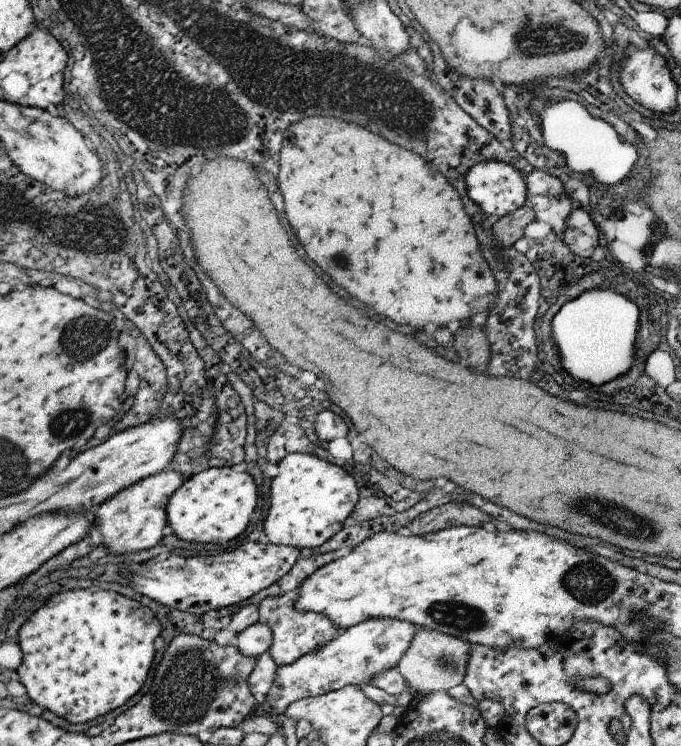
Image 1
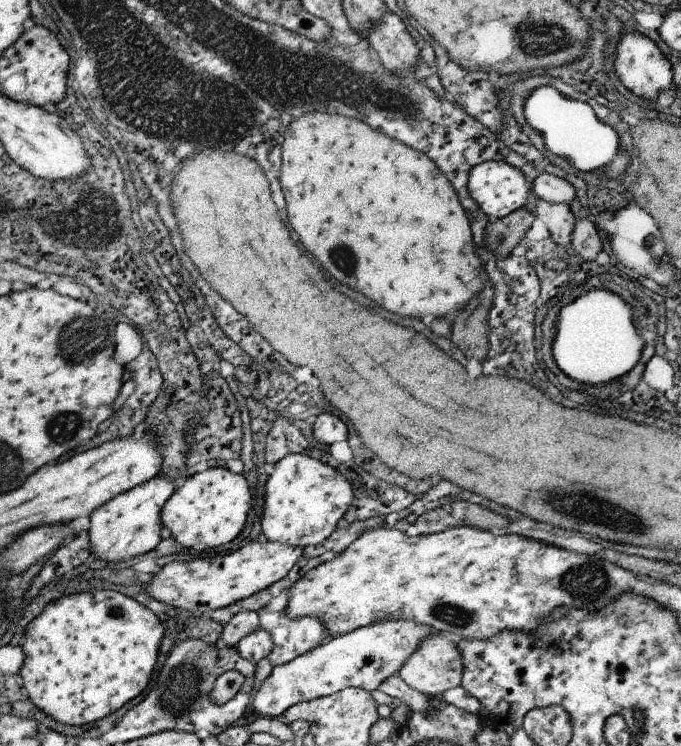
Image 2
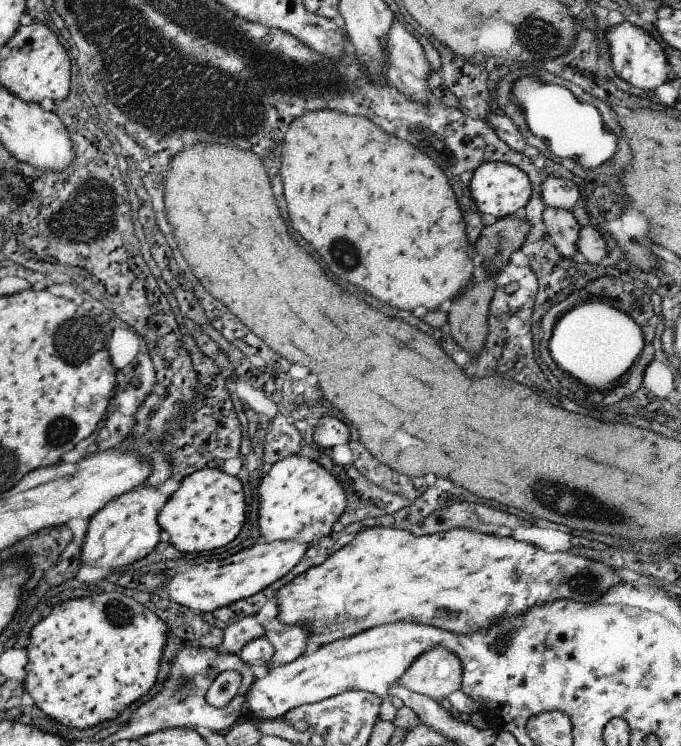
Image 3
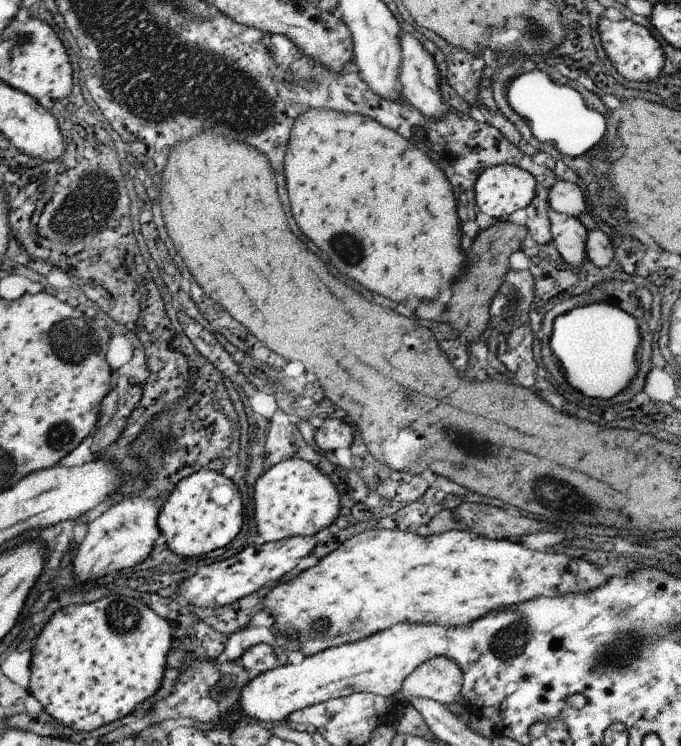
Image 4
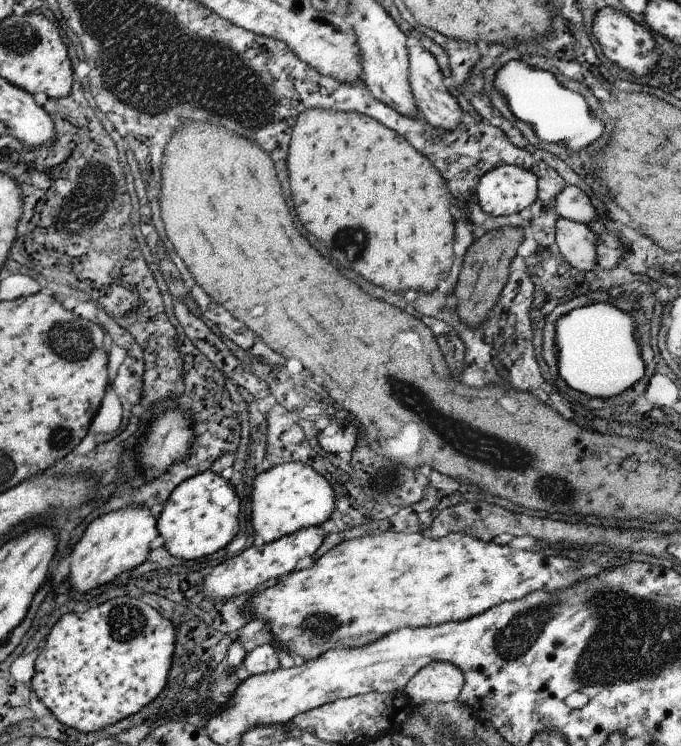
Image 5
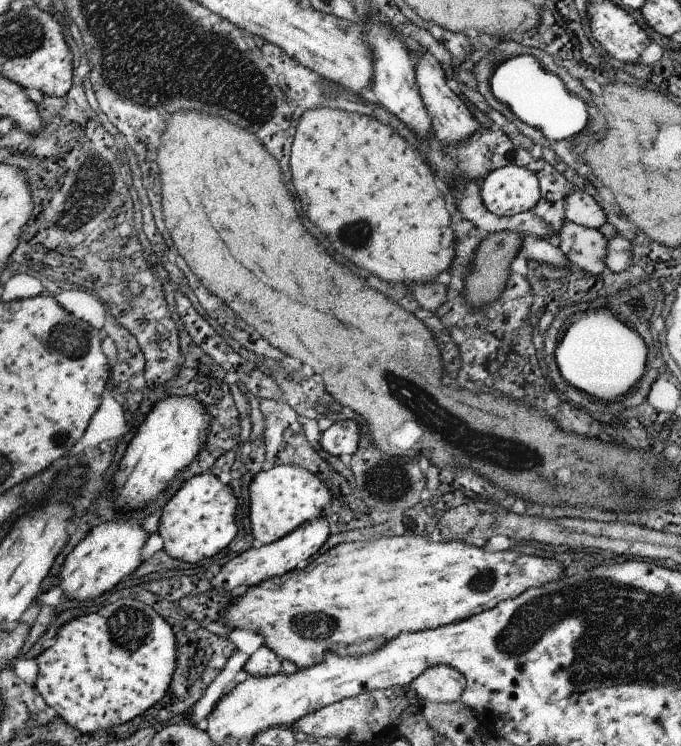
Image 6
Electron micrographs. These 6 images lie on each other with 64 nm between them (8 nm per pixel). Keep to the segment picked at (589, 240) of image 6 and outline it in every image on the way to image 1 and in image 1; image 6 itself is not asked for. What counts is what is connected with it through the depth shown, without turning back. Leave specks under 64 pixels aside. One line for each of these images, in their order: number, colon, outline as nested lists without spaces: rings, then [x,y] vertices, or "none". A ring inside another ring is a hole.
1: [[[535,196],[531,198],[535,220],[541,220],[551,226],[553,234],[563,240],[563,234],[567,230],[567,218],[573,212],[569,196]]]
2: [[[537,200],[535,218],[539,218],[545,224],[545,228],[549,230],[549,238],[557,246],[569,250],[573,228],[575,228],[575,218],[567,204],[549,204],[545,200]]]
3: [[[545,208],[541,216],[543,216],[543,224],[545,224],[545,232],[549,236],[549,242],[557,248],[557,252],[561,256],[565,256],[567,260],[579,258],[577,242],[579,242],[581,226],[575,222],[571,212]]]
4: [[[549,212],[549,222],[551,222],[551,236],[553,244],[559,252],[559,256],[571,264],[571,266],[581,266],[587,260],[587,230],[581,226],[577,218]]]
5: [[[557,216],[555,248],[571,268],[591,270],[595,266],[595,244],[595,232],[587,226]]]

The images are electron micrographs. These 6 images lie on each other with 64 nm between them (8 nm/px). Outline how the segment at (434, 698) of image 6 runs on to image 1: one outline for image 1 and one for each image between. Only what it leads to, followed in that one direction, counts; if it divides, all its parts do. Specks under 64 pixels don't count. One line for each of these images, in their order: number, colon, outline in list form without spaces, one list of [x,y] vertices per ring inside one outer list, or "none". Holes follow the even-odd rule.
1: [[[417,626],[417,634],[407,650],[407,654],[401,658],[401,662],[395,666],[397,672],[403,676],[405,684],[411,692],[415,692],[419,698],[425,698],[427,694],[447,692],[451,686],[463,684],[463,672],[467,672],[471,646],[459,638],[447,636],[443,632],[431,632]]]
2: [[[433,634],[431,638],[421,642],[417,652],[405,662],[405,666],[401,668],[401,672],[397,676],[407,686],[411,686],[413,690],[417,690],[429,698],[429,696],[439,696],[441,692],[445,692],[449,688],[459,686],[459,680],[463,680],[461,664],[463,664],[463,658],[457,648],[457,638],[451,638],[449,634]]]
3: [[[433,648],[409,666],[399,684],[415,694],[441,702],[445,696],[459,690],[459,682],[463,682],[459,680],[461,670],[461,660],[453,652],[447,648]]]
4: [[[431,658],[429,662],[423,662],[409,674],[403,682],[401,694],[405,698],[425,698],[435,700],[443,706],[453,704],[459,696],[461,684],[461,668],[457,662],[449,658]]]
5: [[[431,662],[417,670],[417,676],[403,686],[401,696],[409,698],[415,706],[423,702],[449,704],[457,698],[463,686],[463,672],[449,662]]]

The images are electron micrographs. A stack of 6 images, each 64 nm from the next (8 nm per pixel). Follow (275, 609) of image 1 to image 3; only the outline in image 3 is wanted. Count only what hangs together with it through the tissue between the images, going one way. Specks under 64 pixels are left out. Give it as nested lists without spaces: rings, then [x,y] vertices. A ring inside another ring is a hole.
[[[273,618],[265,626],[265,638],[273,644],[275,654],[271,660],[271,666],[283,666],[291,664],[299,656],[303,656],[303,650],[309,640],[309,632],[299,626],[285,626],[279,622],[279,618]]]

